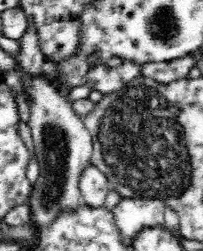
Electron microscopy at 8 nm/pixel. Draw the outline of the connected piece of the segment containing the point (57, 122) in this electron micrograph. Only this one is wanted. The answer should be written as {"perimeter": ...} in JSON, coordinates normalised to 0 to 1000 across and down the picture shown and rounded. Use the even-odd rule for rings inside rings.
{"perimeter":[[[222,299],[187,315],[128,307],[118,327],[158,375],[138,502],[158,518],[167,614],[197,661],[197,701],[163,737],[128,817],[158,841],[153,884],[192,920],[251,888],[286,845],[365,841],[419,813],[384,721],[424,665],[448,657],[453,558],[409,490],[409,462],[384,458],[335,390],[246,335],[251,311]]]}

